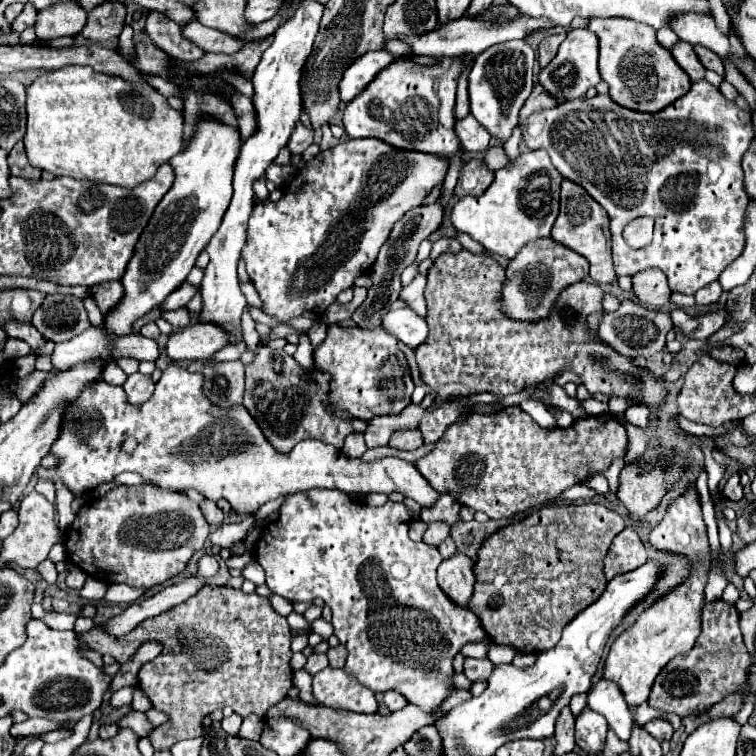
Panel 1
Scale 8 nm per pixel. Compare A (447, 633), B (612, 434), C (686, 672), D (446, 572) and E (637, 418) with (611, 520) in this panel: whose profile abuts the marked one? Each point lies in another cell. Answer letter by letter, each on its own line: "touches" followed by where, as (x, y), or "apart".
A: touches (487, 633)
B: touches (541, 505)
C: apart
D: touches (473, 585)
E: apart

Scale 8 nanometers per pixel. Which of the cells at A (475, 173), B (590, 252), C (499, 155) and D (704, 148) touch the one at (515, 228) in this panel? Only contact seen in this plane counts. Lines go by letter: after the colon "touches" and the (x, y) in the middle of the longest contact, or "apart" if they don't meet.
A: touches (483, 191)
B: touches (558, 208)
C: touches (503, 167)
D: touches (550, 160)

